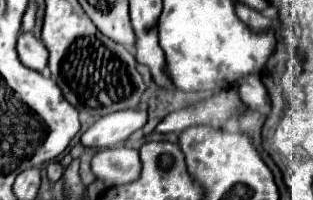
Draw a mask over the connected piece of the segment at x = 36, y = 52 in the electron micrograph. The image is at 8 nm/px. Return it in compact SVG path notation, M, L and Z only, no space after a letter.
M24 33L18 39L18 59L22 65L34 71L44 71L48 65L48 51L40 39L36 39L32 33Z

